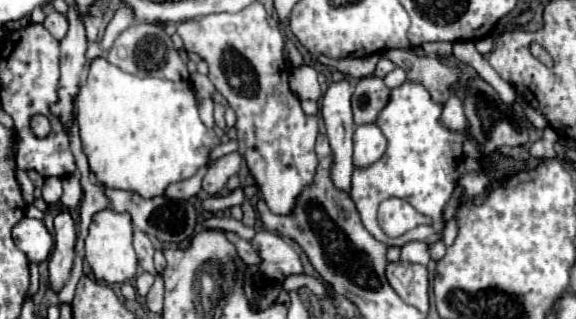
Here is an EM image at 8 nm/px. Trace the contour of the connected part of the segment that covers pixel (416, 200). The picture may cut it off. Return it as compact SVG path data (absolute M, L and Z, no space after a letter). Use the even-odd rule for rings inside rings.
M406 81L404 85L392 89L390 103L380 111L376 119L376 125L382 129L382 133L388 139L386 153L374 165L366 169L354 169L350 197L362 217L364 227L372 233L374 239L386 245L402 247L404 243L414 239L424 243L438 241L444 229L442 209L448 197L452 195L456 181L466 171L484 167L484 157L476 141L470 135L460 135L446 129L440 123L440 111L442 111L442 105L434 103L428 91L418 83ZM388 197L406 199L418 213L430 217L432 225L418 225L396 239L386 237L376 221L376 205Z

